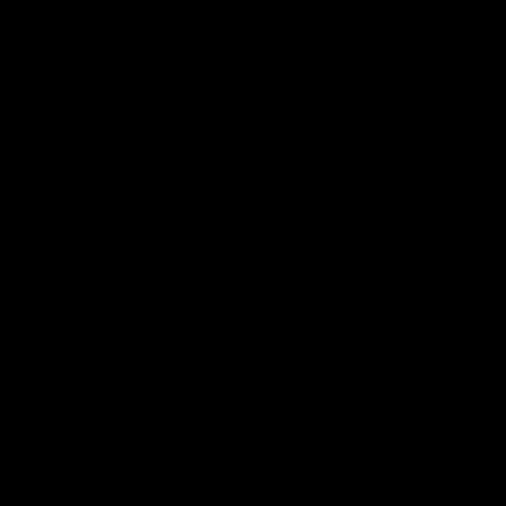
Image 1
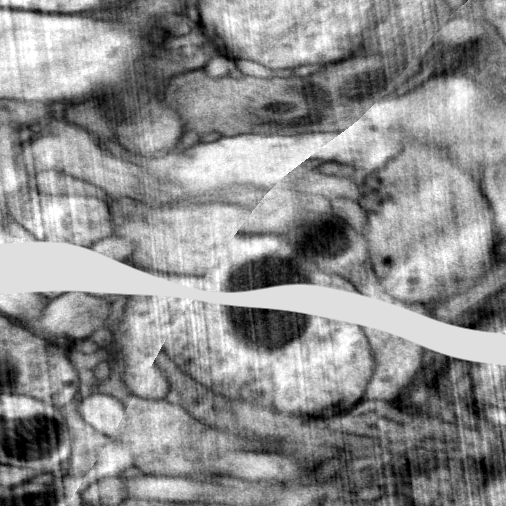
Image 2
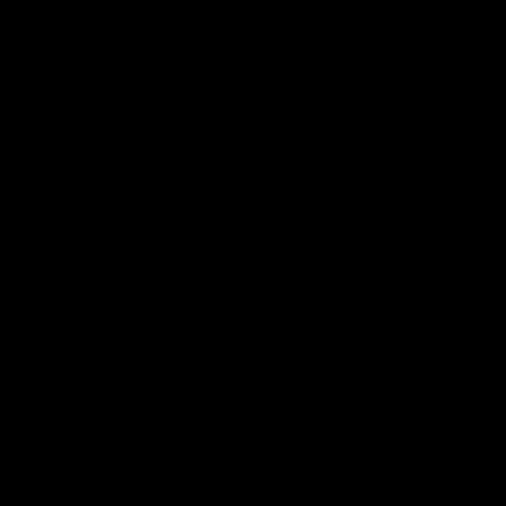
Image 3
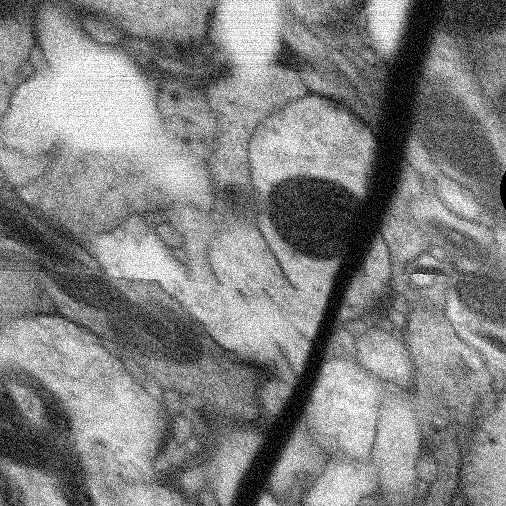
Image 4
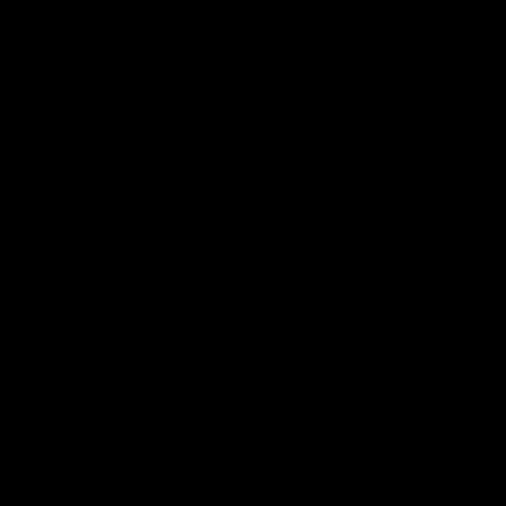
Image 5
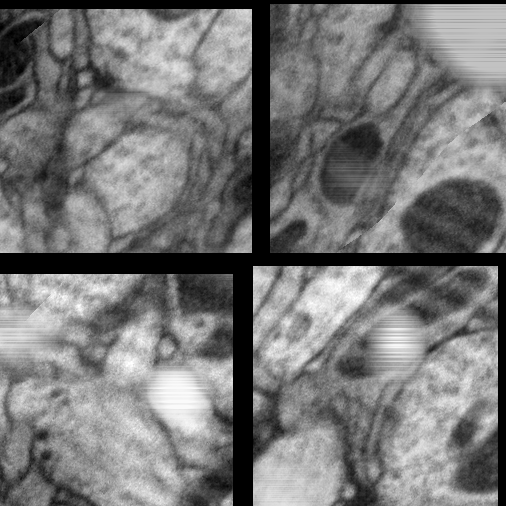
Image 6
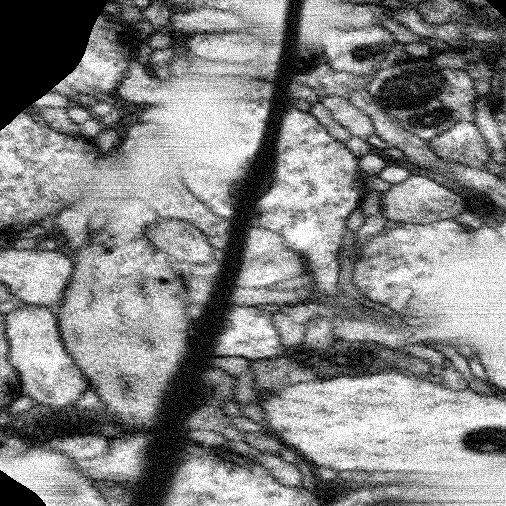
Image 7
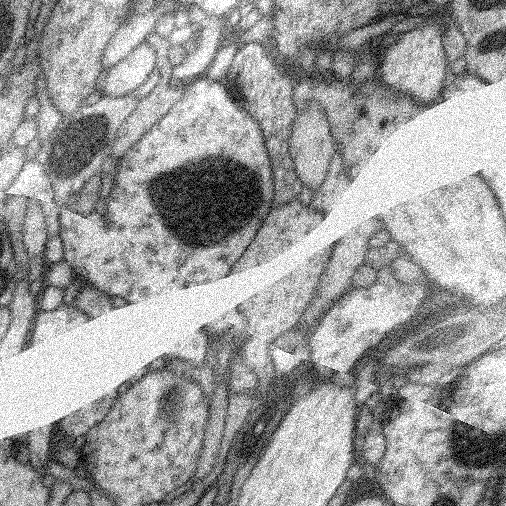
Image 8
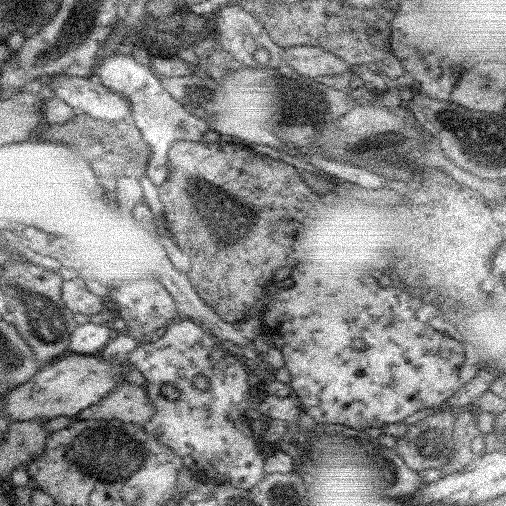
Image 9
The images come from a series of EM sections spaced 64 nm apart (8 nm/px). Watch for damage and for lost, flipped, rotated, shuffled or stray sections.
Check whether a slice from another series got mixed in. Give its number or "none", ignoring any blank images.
9

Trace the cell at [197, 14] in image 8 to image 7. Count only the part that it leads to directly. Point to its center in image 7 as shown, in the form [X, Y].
[140, 85]

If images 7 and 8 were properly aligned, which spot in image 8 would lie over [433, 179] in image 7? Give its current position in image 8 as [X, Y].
[36, 328]

